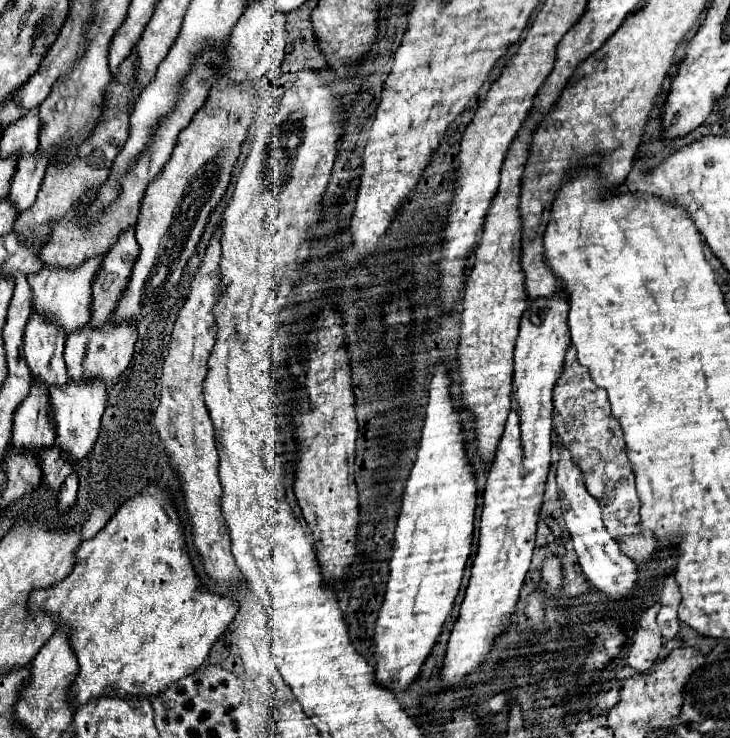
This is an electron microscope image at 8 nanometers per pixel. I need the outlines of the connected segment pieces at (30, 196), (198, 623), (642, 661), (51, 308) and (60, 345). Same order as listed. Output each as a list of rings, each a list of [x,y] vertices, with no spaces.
[[[37,151],[33,155],[25,155],[25,159],[17,161],[17,171],[11,181],[9,201],[19,211],[25,211],[35,203],[47,165],[49,165],[49,159],[45,159],[43,155],[37,155]]]
[[[149,487],[149,491],[145,491],[145,495],[137,495],[137,499],[129,499],[129,503],[125,503],[95,537],[91,537],[91,539],[81,543],[81,547],[77,551],[77,563],[75,563],[73,571],[63,581],[55,583],[53,587],[35,589],[31,593],[29,605],[31,605],[33,611],[49,611],[49,613],[59,615],[59,623],[61,625],[71,625],[71,629],[73,629],[73,633],[71,633],[71,647],[75,649],[75,655],[79,659],[79,675],[77,675],[77,679],[75,679],[75,683],[71,687],[71,697],[73,697],[75,705],[83,705],[91,697],[99,697],[99,695],[119,695],[119,697],[127,697],[127,695],[159,695],[161,691],[165,691],[165,687],[169,683],[175,683],[177,679],[183,679],[185,675],[193,673],[195,669],[199,669],[205,663],[213,643],[229,627],[229,623],[233,621],[233,617],[237,615],[237,609],[239,609],[239,603],[235,599],[199,589],[191,557],[187,555],[185,533],[183,533],[183,525],[181,525],[179,513],[177,513],[177,509],[175,509],[175,505],[171,501],[171,495],[165,489],[161,489],[161,487]]]
[[[651,607],[645,613],[641,613],[639,623],[637,623],[639,629],[635,629],[633,643],[629,645],[627,663],[633,669],[637,669],[639,673],[647,673],[653,667],[653,663],[657,661],[659,649],[663,645],[661,629],[659,629],[659,625],[655,621],[657,613],[659,613],[657,607]]]
[[[89,259],[89,263],[77,267],[77,271],[53,271],[53,267],[43,267],[37,271],[37,275],[29,275],[29,285],[33,289],[33,309],[41,315],[51,317],[59,323],[65,333],[73,333],[75,329],[89,323],[89,303],[91,299],[91,285],[93,275],[97,275],[97,267],[101,265],[101,259]]]
[[[31,309],[31,317],[25,327],[25,359],[27,359],[27,365],[33,377],[39,383],[43,385],[65,385],[67,383],[67,369],[63,361],[65,339],[67,335],[61,335],[61,331],[57,331],[57,327],[49,323],[49,319],[41,319],[41,315],[33,315],[33,309]]]

